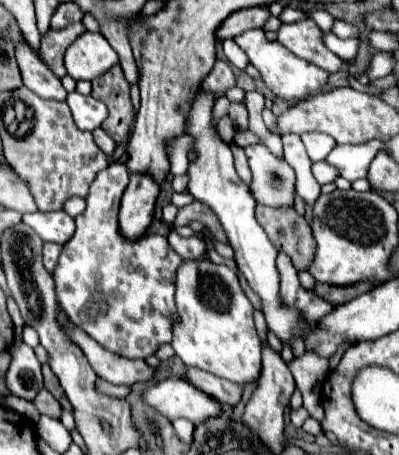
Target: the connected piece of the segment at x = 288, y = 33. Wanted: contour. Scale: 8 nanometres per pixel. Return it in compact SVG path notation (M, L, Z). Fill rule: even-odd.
M312 19L282 25L278 29L278 41L286 49L290 49L294 55L306 61L312 61L314 65L330 73L336 73L350 61L344 61L342 57L334 57L334 53L326 49L322 37L324 37L324 31Z

